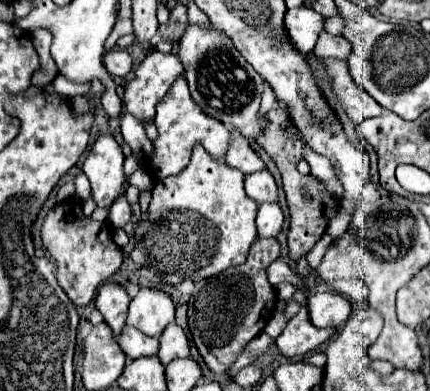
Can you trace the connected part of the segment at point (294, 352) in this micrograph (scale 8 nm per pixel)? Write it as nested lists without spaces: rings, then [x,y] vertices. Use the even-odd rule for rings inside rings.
[[[302,305],[302,309],[288,321],[286,329],[276,339],[276,347],[288,359],[304,357],[312,353],[318,345],[328,341],[332,335],[334,335],[334,329],[318,329],[310,325],[306,305]]]

